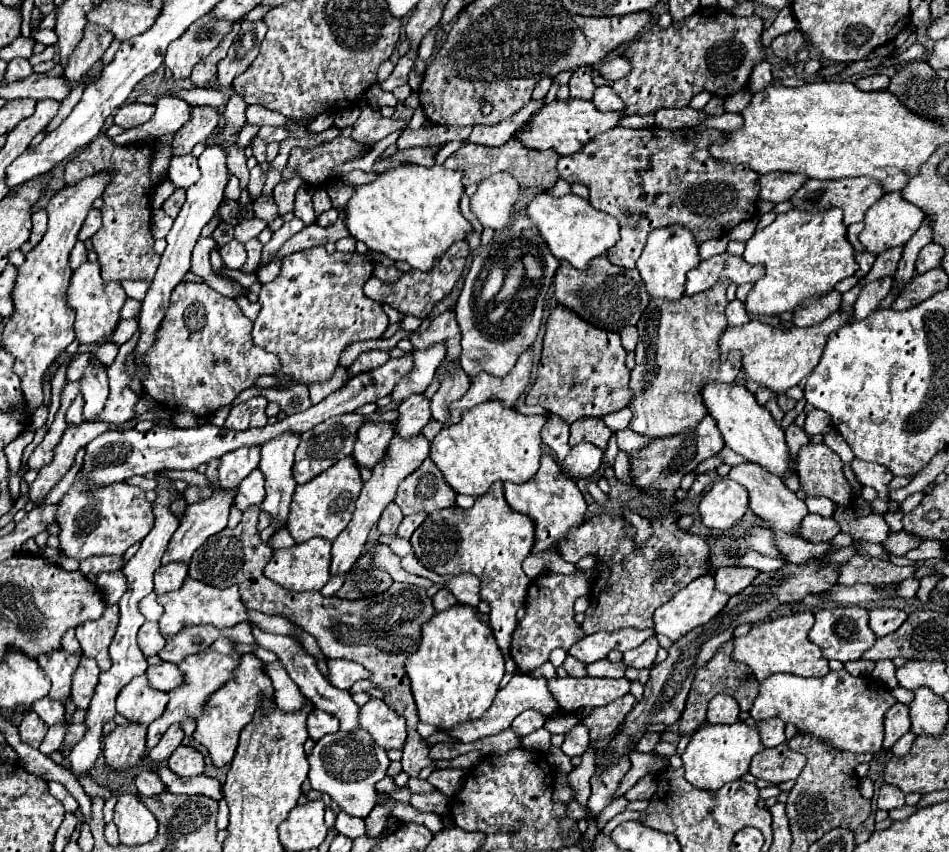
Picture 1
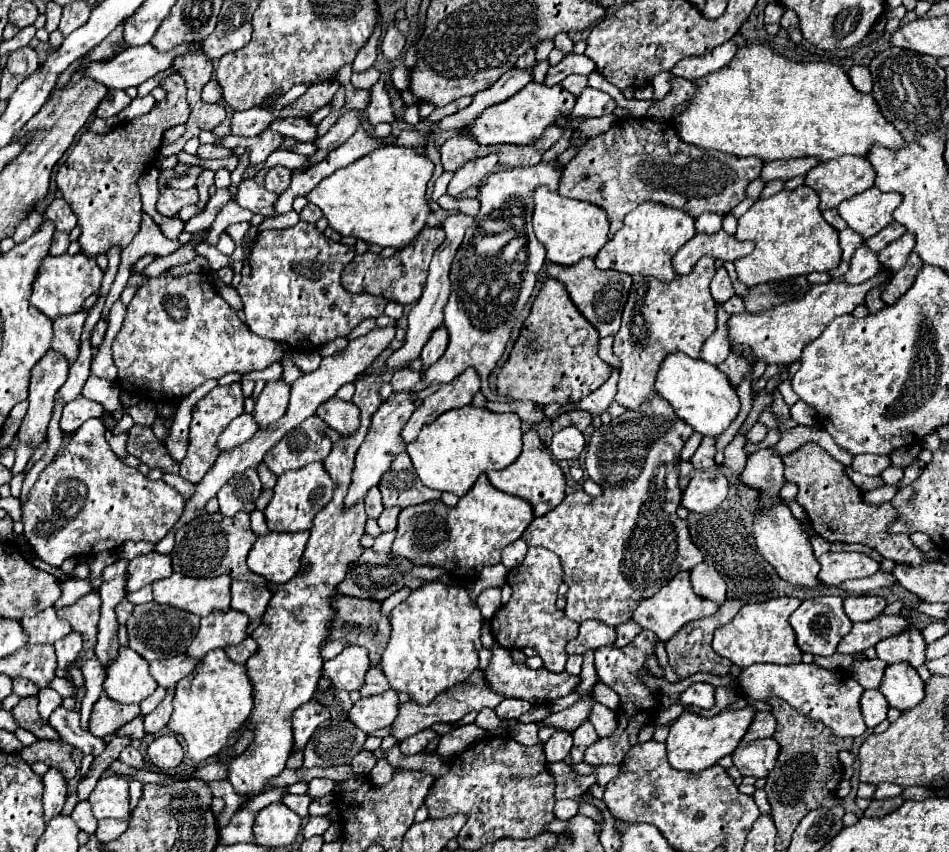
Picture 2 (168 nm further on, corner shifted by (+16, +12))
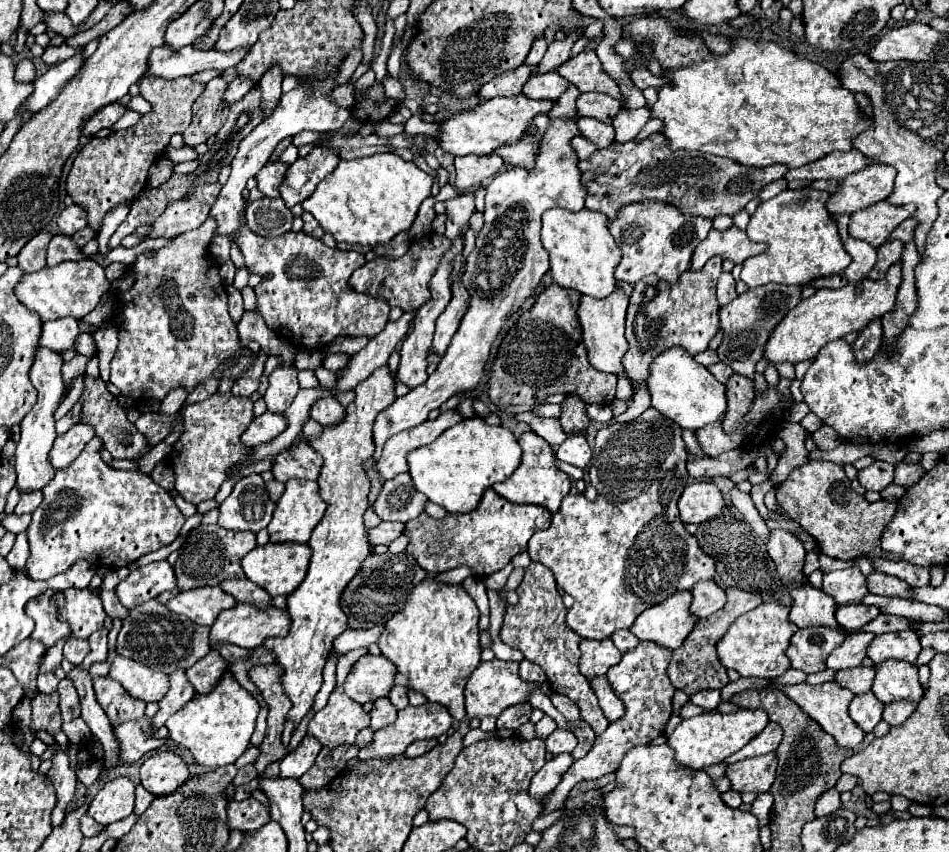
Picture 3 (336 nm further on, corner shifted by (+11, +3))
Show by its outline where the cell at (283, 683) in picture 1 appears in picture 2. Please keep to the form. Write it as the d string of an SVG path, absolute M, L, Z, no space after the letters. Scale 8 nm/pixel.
M248 636L244 642L240 642L238 646L228 646L224 648L228 658L232 658L236 664L244 664L252 654L256 654L256 642Z

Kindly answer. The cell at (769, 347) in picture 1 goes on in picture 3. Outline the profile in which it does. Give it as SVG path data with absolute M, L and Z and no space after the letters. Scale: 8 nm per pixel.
M901 261L893 263L887 269L887 277L879 281L865 279L859 283L859 289L847 283L841 289L817 289L809 299L801 301L793 307L777 329L771 333L765 345L765 357L769 363L799 363L805 359L815 359L815 355L825 347L829 341L843 337L845 333L855 333L867 327L871 319L879 319L885 313L893 311L897 289L901 285Z

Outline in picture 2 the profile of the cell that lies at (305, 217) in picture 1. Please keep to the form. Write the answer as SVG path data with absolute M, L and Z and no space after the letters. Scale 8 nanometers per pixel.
M274 166L270 168L270 172L266 174L266 180L264 180L264 186L266 190L274 192L274 194L282 194L286 188L288 188L288 182L290 182L290 170L284 168L284 166Z

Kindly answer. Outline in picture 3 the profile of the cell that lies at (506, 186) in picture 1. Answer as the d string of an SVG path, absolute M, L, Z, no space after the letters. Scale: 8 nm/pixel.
M469 155L455 157L455 187L459 191L467 191L471 185L481 185L503 167L503 159L499 155Z

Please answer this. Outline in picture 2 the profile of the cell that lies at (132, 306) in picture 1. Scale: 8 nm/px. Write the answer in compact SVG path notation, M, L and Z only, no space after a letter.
M80 310L72 316L64 316L64 318L54 320L52 350L62 354L66 358L68 366L72 366L78 358L80 334L82 334L82 326L86 322L86 316L88 316L88 310Z

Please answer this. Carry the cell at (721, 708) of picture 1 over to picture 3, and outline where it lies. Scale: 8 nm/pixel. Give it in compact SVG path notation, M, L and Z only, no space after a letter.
M707 689L707 691L699 691L691 697L691 701L699 707L703 707L705 711L713 711L719 703L721 703L721 691L717 689Z

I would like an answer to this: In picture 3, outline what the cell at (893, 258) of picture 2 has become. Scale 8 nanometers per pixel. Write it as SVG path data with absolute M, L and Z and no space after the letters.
M887 241L881 247L877 247L877 263L875 263L873 271L869 271L867 279L881 279L881 277L885 277L887 267L901 259L901 249L903 249L901 241Z

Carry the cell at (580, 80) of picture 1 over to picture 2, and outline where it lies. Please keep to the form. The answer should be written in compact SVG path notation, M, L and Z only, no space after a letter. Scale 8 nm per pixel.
M570 74L568 78L564 78L564 82L562 82L562 86L568 92L572 92L574 96L580 96L580 92L586 88L586 84L588 84L586 76L574 76L574 74Z

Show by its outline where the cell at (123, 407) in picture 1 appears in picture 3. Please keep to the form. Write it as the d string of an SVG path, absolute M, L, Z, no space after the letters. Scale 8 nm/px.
M77 423L65 435L59 435L53 443L53 451L49 453L49 461L53 463L53 467L55 469L69 467L83 451L83 447L89 443L89 439L93 439L93 435L95 435L93 427L85 423Z

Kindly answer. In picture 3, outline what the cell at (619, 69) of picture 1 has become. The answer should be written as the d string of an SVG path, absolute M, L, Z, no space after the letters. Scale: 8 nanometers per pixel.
M547 71L545 75L535 75L523 85L523 95L531 99L557 99L565 89L569 87L569 81L563 79L557 71Z

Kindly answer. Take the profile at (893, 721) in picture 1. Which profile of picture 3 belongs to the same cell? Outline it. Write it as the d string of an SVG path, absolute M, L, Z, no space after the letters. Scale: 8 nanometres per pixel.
M871 691L863 693L863 695L855 695L853 701L849 703L849 715L851 715L851 719L865 733L871 733L873 727L881 721L881 711L883 711L883 703L877 701Z

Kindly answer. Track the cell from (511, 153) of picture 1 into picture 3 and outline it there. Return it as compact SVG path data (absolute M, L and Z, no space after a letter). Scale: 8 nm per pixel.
M537 115L537 119L533 119L533 123L529 123L529 131L525 131L525 135L515 145L499 147L495 153L499 157L503 157L507 167L521 165L525 169L533 169L533 165L535 165L535 151L539 147L543 131L547 129L547 123L549 123L547 115Z

